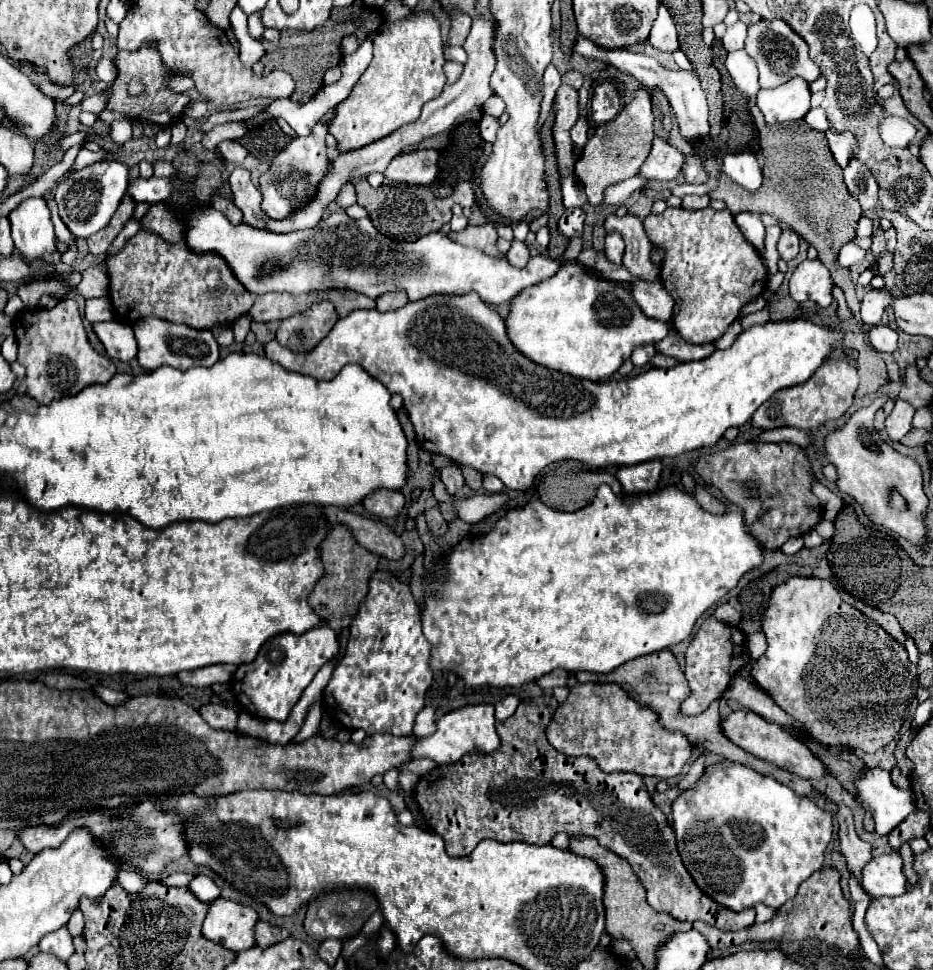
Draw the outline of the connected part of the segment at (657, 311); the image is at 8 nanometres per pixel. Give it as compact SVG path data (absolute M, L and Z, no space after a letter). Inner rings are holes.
M633 281L631 283L631 295L637 303L637 307L651 319L661 319L669 321L671 319L671 309L673 309L673 299L667 295L661 283L651 283L647 285L645 281Z

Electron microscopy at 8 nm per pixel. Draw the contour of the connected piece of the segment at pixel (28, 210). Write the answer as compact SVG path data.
M27 199L9 213L13 243L19 255L33 263L55 251L55 233L45 199Z

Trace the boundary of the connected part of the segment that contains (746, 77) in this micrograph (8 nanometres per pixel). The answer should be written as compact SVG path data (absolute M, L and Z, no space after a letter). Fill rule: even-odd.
M743 49L731 51L731 53L727 55L725 67L727 67L729 75L733 77L737 89L739 89L745 97L753 99L753 97L757 95L757 91L759 91L759 83L757 83L757 67L755 67L753 59L751 59Z

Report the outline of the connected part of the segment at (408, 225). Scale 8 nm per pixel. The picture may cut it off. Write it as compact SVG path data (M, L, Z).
M361 177L355 183L357 191L357 203L367 211L369 219L373 221L375 229L389 237L391 241L417 241L433 231L441 231L453 217L451 207L459 204L462 207L472 207L474 204L474 191L471 183L461 181L454 187L453 194L447 199L439 199L433 195L429 187L421 185L407 185L407 183L397 183L397 185L381 185L373 189L367 181L367 177Z

